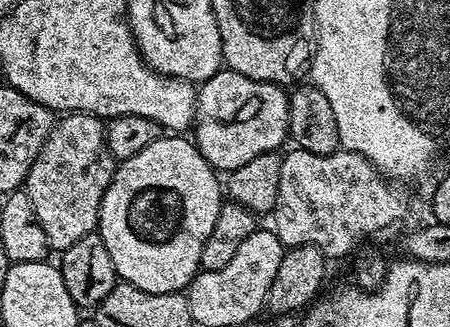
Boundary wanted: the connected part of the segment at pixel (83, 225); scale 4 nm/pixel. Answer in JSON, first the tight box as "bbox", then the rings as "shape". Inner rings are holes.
{"bbox":[26,113,114,253],"shape":[[[68,113],[61,119],[48,134],[26,180],[30,205],[34,205],[49,248],[56,253],[63,253],[74,241],[82,241],[97,230],[102,197],[114,174],[114,160],[108,152],[100,116]]]}

